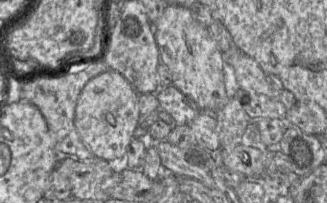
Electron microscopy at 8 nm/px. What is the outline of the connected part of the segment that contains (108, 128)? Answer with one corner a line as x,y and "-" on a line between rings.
107,70
87,82
75,108
76,130
93,157
104,161
124,156
131,141
136,137
139,121
139,94
118,72

